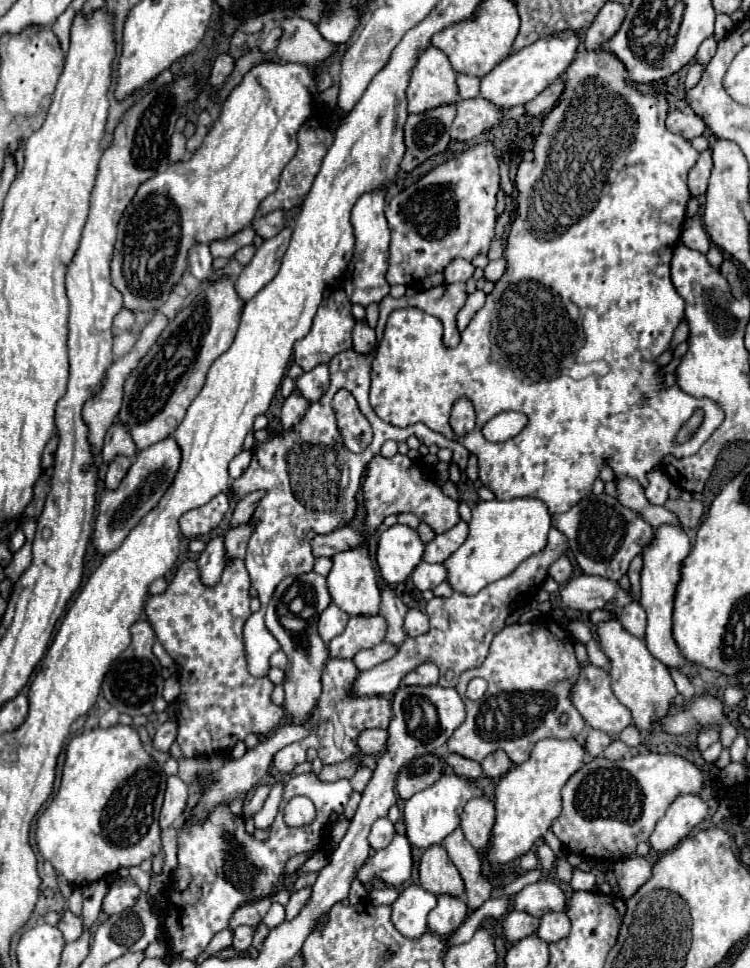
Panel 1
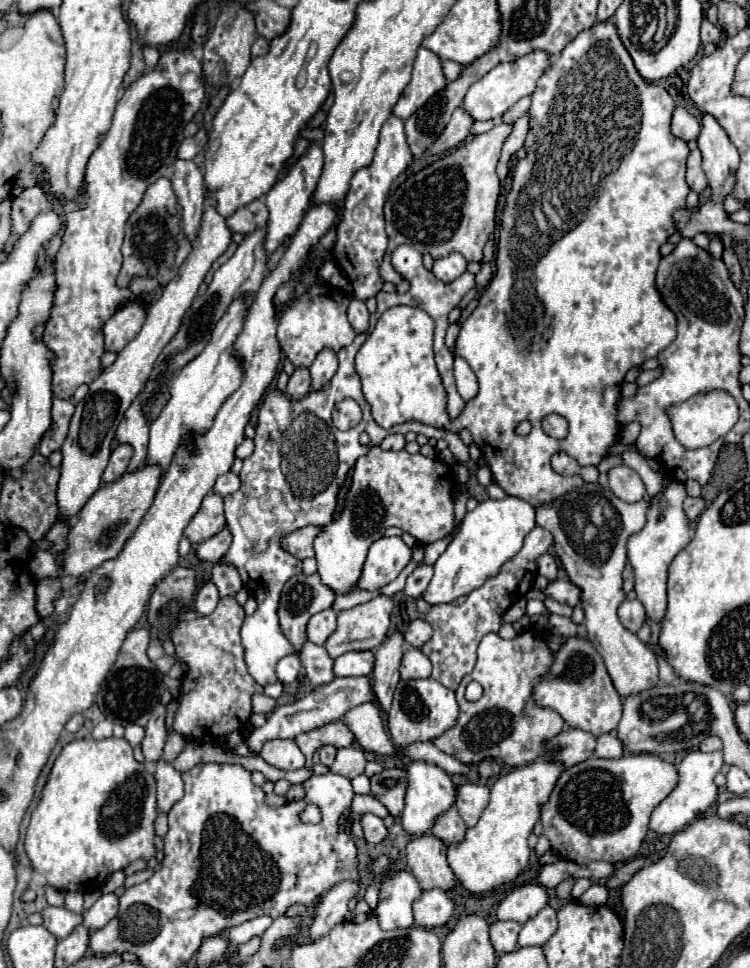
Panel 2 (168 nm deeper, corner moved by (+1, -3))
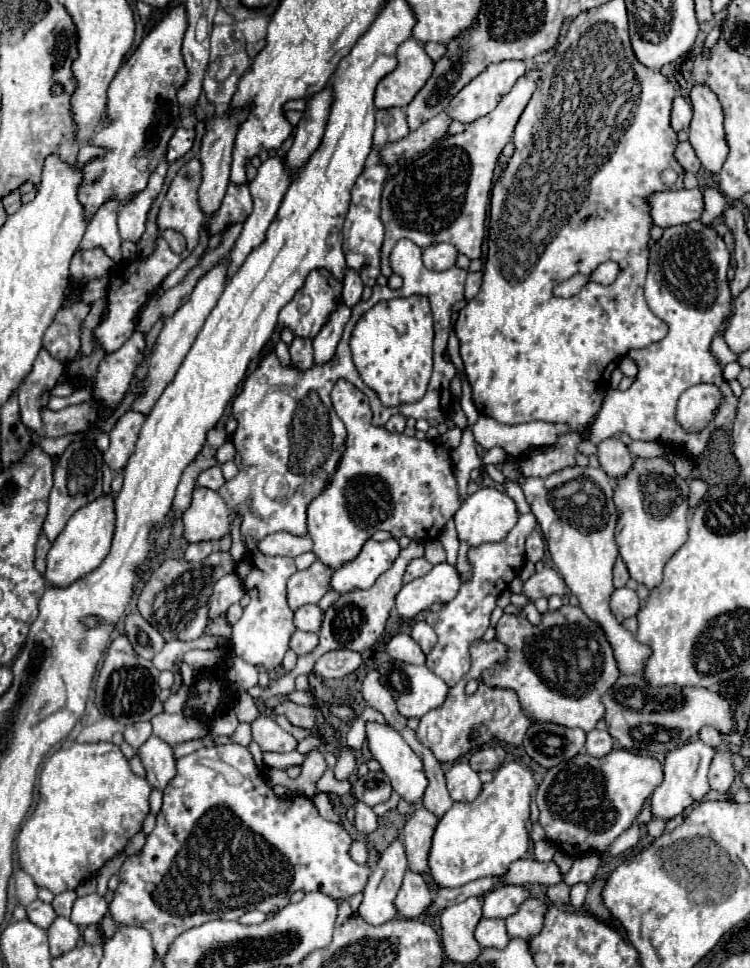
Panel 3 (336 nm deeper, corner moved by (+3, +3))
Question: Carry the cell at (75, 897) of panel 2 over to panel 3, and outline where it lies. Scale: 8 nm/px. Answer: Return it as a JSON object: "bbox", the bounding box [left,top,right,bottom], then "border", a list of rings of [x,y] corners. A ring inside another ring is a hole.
{"bbox":[52,890,76,916],"border":[[[72,890],[62,892],[62,894],[58,894],[58,896],[54,898],[52,908],[54,908],[54,912],[56,912],[58,916],[68,916],[70,910],[72,910],[74,900],[76,900],[76,892],[72,892]]]}

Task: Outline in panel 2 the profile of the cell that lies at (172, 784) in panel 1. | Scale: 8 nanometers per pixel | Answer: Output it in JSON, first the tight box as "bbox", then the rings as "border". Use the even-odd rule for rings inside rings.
{"bbox":[156,760,184,814],"border":[[[162,760],[156,762],[156,780],[158,780],[158,810],[168,814],[172,804],[184,796],[184,782],[182,774]]]}

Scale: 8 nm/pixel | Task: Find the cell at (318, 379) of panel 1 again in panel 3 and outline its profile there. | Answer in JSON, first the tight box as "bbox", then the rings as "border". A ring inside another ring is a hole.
{"bbox":[314,300,350,364],"border":[[[338,300],[338,310],[330,314],[330,322],[326,322],[326,326],[322,326],[322,330],[314,338],[314,362],[316,364],[324,364],[334,356],[336,346],[342,338],[342,330],[348,320],[350,320],[350,308],[342,300]]]}

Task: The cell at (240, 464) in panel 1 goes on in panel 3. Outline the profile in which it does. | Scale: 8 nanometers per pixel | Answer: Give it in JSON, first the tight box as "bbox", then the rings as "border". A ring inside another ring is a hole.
{"bbox":[196,464,224,490],"border":[[[218,464],[206,468],[196,478],[196,486],[204,486],[204,488],[210,488],[210,490],[218,490],[222,484],[224,484],[224,476],[222,476],[222,470],[220,470]]]}

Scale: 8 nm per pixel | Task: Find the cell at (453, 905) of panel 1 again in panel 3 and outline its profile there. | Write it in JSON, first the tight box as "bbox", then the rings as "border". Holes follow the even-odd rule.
{"bbox":[394,870,432,918],"border":[[[406,870],[404,882],[402,882],[402,886],[396,894],[396,900],[394,900],[398,914],[404,918],[416,918],[430,904],[432,904],[432,892],[428,890],[428,884],[422,878],[422,874]]]}

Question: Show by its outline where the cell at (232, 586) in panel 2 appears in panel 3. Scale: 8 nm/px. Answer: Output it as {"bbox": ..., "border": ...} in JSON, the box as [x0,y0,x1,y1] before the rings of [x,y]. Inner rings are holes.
{"bbox":[208,574,244,622],"border":[[[228,574],[228,576],[220,578],[216,582],[212,598],[208,602],[208,622],[222,616],[242,596],[244,596],[244,586],[242,586],[242,580],[236,574]]]}

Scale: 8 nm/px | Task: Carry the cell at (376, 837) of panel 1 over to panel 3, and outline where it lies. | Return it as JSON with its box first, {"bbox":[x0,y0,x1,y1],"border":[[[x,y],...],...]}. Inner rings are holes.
{"bbox":[354,802,378,834],"border":[[[356,802],[356,804],[354,804],[354,814],[356,814],[354,826],[356,826],[358,832],[370,834],[370,832],[376,830],[378,818],[376,818],[376,814],[374,814],[374,810],[372,810],[370,806],[366,806],[366,804],[362,804],[362,802]]]}

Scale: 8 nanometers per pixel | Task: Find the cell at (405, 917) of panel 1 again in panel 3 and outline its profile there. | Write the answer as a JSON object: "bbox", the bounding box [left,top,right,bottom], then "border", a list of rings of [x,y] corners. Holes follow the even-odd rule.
{"bbox":[358,838,408,924],"border":[[[396,838],[382,852],[382,856],[364,888],[364,898],[358,908],[358,916],[364,922],[384,924],[384,922],[396,918],[398,912],[394,908],[394,898],[402,886],[402,878],[404,878],[406,870],[408,870],[406,852],[404,852],[400,838]]]}

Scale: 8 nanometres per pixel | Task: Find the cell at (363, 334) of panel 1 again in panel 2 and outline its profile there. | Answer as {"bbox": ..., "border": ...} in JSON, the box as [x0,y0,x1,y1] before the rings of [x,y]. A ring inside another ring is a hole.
{"bbox":[348,298,368,334],"border":[[[352,298],[350,306],[348,306],[348,322],[352,324],[354,332],[360,334],[360,332],[368,332],[368,310],[366,310],[366,304],[358,298]]]}

